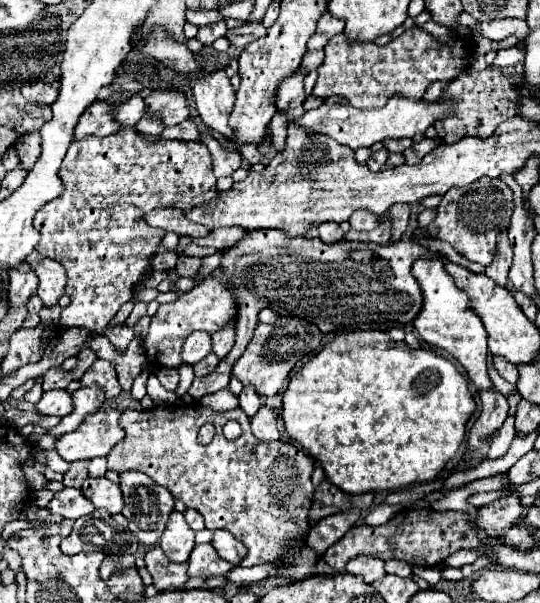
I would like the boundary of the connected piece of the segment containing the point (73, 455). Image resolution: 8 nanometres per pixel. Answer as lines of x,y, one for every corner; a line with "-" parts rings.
100,408
74,432
60,436
56,440
56,452
66,462
106,456
124,438
124,430
118,426
118,418
120,414
114,408

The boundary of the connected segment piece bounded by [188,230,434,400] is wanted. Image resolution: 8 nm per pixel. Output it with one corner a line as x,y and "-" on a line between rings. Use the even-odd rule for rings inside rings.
252,230
238,244
222,250
220,270
228,278
230,288
238,300
238,324
236,324
236,344
228,356
218,364
218,368
204,376
194,378
188,394
200,400
228,386
232,376
232,366
246,350
252,340
254,328
258,324
258,312
280,304
280,316
310,318
310,322
320,324
320,332
336,330
368,330
380,324
408,324
422,308
422,290
412,274
412,264
418,258
432,258
414,240
400,240
394,244
362,244
362,242
334,242
324,244
320,238
284,238
278,230
-
354,250
370,250
372,260
388,262
390,276
376,272
374,262
362,264
352,258

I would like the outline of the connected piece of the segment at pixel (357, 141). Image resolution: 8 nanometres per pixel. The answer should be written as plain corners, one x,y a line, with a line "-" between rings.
392,98
384,108
380,110
356,110
348,104
324,104
316,110
308,110
302,114
302,118
294,120
298,126
310,132
326,134
332,140
340,142
342,146
348,146
352,150
358,148
370,148
376,142
382,142
386,138
414,138
416,134
424,134
428,126
436,122
436,118
444,118
448,114
448,102
424,102
424,100
412,100
412,98

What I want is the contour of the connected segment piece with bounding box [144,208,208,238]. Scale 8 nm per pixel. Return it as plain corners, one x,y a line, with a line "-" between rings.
156,208
144,214
144,222
154,228
162,228
166,232
174,232
178,236
190,236
190,238
200,238
206,236
208,230
204,226
188,222
184,218
184,212
178,208

